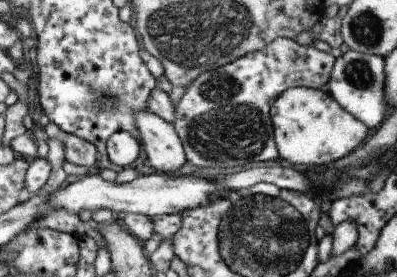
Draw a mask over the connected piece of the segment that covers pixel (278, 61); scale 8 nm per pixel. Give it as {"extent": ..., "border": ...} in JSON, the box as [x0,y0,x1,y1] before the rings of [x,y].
{"extent":[173,38,336,171],"border":[[[277,38],[261,51],[254,51],[219,69],[202,73],[185,88],[185,93],[176,104],[177,119],[173,123],[183,140],[189,163],[203,171],[205,167],[233,169],[245,167],[253,161],[277,161],[280,151],[277,151],[275,127],[271,121],[274,101],[292,87],[319,88],[328,84],[336,59],[311,44],[304,46],[289,38]]]}

